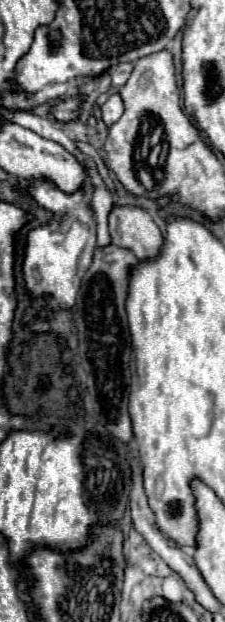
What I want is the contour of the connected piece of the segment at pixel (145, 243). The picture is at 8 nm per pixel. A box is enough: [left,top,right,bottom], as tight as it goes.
[109,208,163,262]

